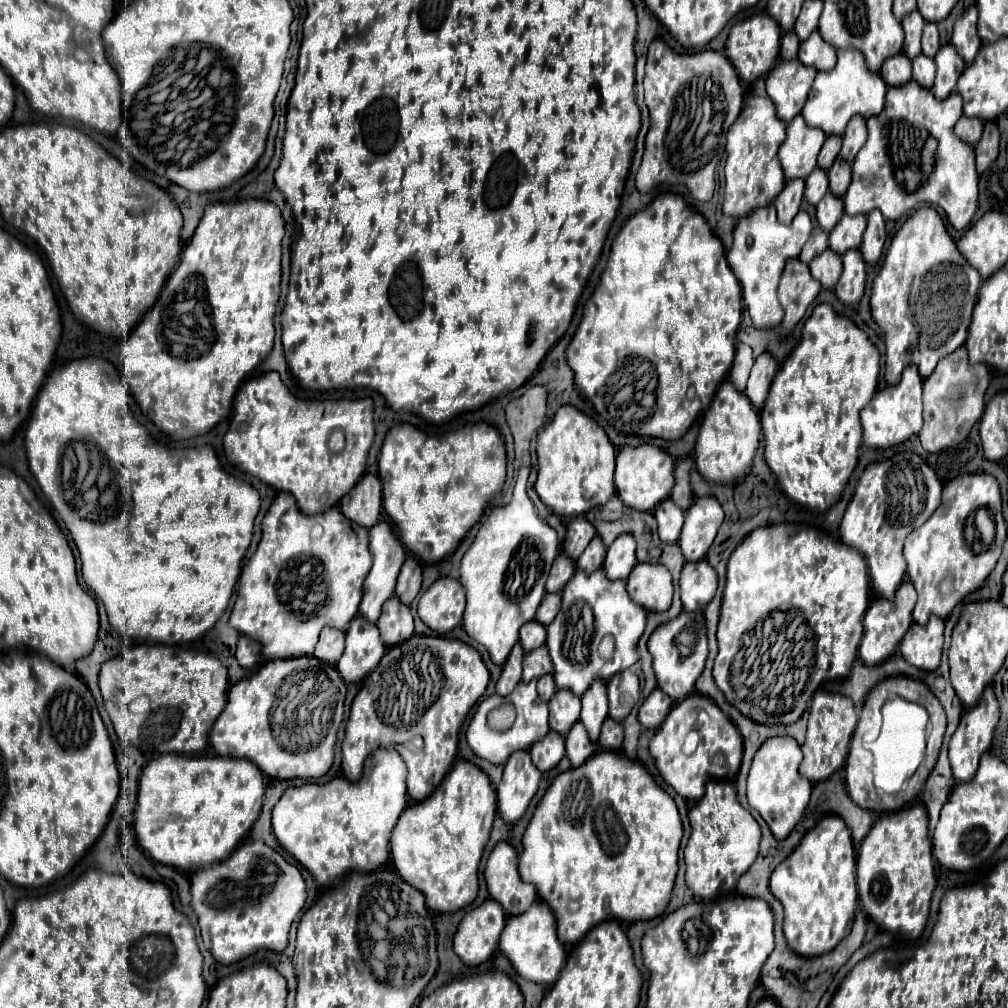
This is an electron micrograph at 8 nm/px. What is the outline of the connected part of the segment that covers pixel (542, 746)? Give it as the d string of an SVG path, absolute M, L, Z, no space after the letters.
M545 735L545 739L541 739L541 743L533 745L529 749L529 755L531 755L531 761L533 765L545 773L545 771L551 771L563 757L565 757L565 739L561 735Z

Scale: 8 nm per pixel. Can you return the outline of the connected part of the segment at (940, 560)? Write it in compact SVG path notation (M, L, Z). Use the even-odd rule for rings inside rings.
M977 473L959 475L949 481L943 487L941 505L935 509L929 521L917 531L909 533L909 537L905 539L903 555L907 561L907 575L919 595L919 601L913 611L915 623L925 625L931 615L947 619L957 603L961 603L969 593L981 589L985 585L985 579L997 565L1005 539L1007 525L1001 515L1001 493L997 481L991 475ZM979 507L989 509L989 513L993 515L993 521L997 523L997 539L983 553L975 555L963 537L963 527L969 513L977 511Z

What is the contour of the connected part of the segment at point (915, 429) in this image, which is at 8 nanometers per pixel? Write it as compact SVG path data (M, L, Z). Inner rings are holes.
M907 367L897 385L885 387L875 393L875 397L861 411L863 425L863 445L869 449L889 449L905 443L911 435L919 433L923 427L921 409L921 387L923 379L917 375L917 367Z

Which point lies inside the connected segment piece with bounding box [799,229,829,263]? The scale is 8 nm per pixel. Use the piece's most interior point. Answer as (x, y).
(817, 243)

